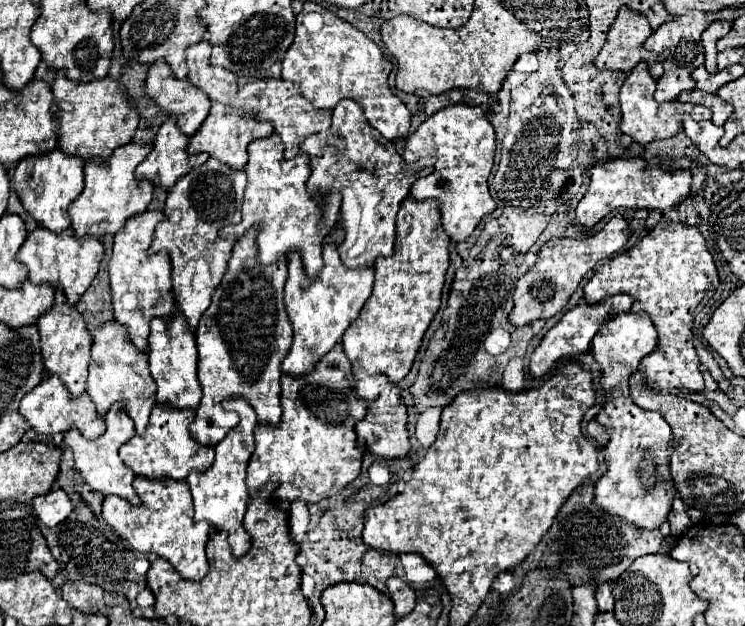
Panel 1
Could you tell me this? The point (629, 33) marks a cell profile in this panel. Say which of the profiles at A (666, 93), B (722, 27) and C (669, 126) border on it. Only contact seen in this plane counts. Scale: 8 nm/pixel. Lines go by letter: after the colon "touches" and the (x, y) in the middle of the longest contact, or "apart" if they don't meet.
A: touches (645, 40)
B: apart
C: touches (635, 66)

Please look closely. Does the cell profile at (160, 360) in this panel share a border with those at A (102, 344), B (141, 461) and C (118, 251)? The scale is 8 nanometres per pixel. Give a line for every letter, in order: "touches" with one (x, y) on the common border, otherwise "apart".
A: touches (152, 377)
B: touches (174, 408)
C: touches (149, 327)

